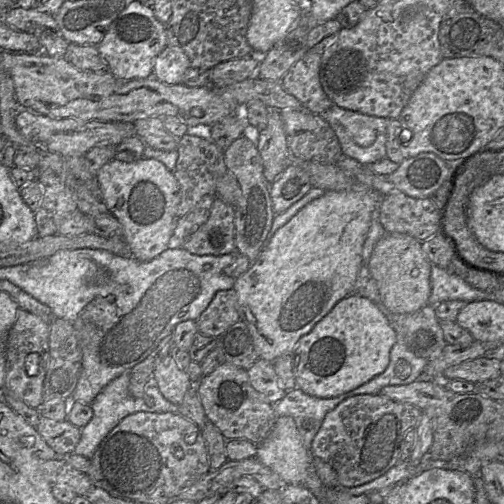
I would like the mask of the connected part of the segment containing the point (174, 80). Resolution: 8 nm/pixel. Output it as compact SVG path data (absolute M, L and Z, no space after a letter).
M167 46L154 60L153 76L165 84L179 84L190 67L189 58L180 48Z

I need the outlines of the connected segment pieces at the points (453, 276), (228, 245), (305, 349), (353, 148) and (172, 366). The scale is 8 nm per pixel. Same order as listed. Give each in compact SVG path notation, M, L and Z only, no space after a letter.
M435 264L431 268L430 282L429 304L433 306L447 300L463 300L468 303L476 300L495 300L493 293L474 288L454 271Z
M216 197L207 221L183 243L195 255L222 256L236 251L234 207Z
M352 293L299 339L293 351L296 387L318 398L350 392L385 371L396 340L397 333L384 310L368 298Z
M333 105L321 115L335 131L344 155L365 166L386 158L389 118L362 114Z
M167 355L156 362L153 379L162 395L177 406L192 386L187 372L178 366L172 355Z

